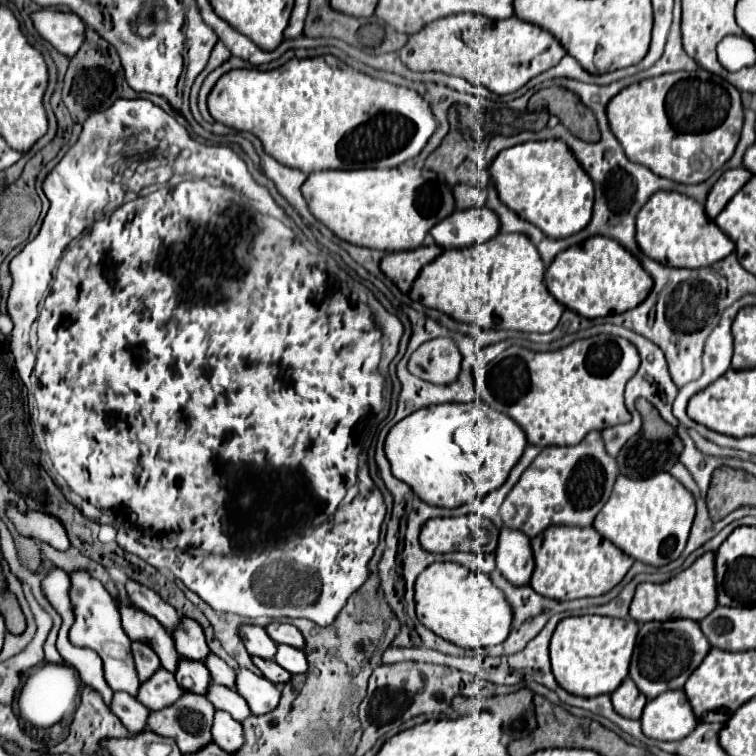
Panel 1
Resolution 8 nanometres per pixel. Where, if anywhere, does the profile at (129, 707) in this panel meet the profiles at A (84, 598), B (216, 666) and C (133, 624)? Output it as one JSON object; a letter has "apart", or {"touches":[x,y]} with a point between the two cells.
{"A":{"touches":[125,692]},"B":"apart","C":"apart"}

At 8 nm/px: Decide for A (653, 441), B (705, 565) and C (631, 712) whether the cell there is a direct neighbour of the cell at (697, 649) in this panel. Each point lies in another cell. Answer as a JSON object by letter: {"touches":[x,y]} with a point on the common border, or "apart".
{"A":"apart","B":{"touches":[669,619]},"C":{"touches":[637,687]}}

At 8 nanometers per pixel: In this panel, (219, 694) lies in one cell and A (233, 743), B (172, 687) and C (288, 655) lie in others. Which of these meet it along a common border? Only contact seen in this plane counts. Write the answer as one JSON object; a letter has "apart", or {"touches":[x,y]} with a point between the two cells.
{"A":{"touches":[229,714]},"B":"apart","C":"apart"}

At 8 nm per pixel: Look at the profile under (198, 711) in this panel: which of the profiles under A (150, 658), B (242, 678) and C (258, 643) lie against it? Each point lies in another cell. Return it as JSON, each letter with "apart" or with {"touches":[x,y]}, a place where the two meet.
{"A":"apart","B":"apart","C":"apart"}

